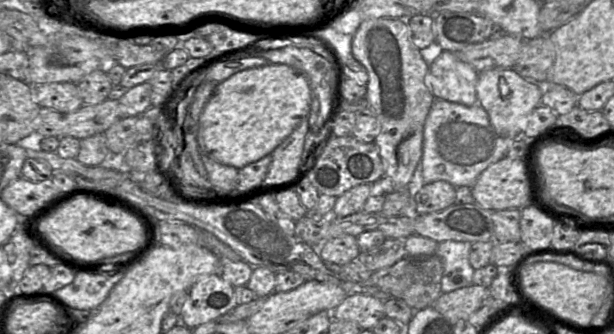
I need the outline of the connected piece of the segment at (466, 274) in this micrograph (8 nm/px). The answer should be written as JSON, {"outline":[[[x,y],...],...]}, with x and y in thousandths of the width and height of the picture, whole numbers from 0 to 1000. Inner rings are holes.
{"outline":[[[725,722],[715,725],[710,763],[721,790],[718,874],[736,874],[769,853],[772,805],[765,793],[767,728]]]}

